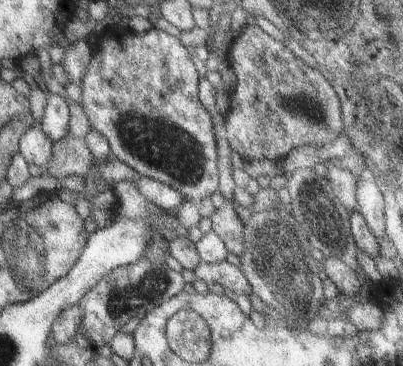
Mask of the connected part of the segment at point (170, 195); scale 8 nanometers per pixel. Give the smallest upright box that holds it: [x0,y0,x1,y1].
[132,176,187,214]

